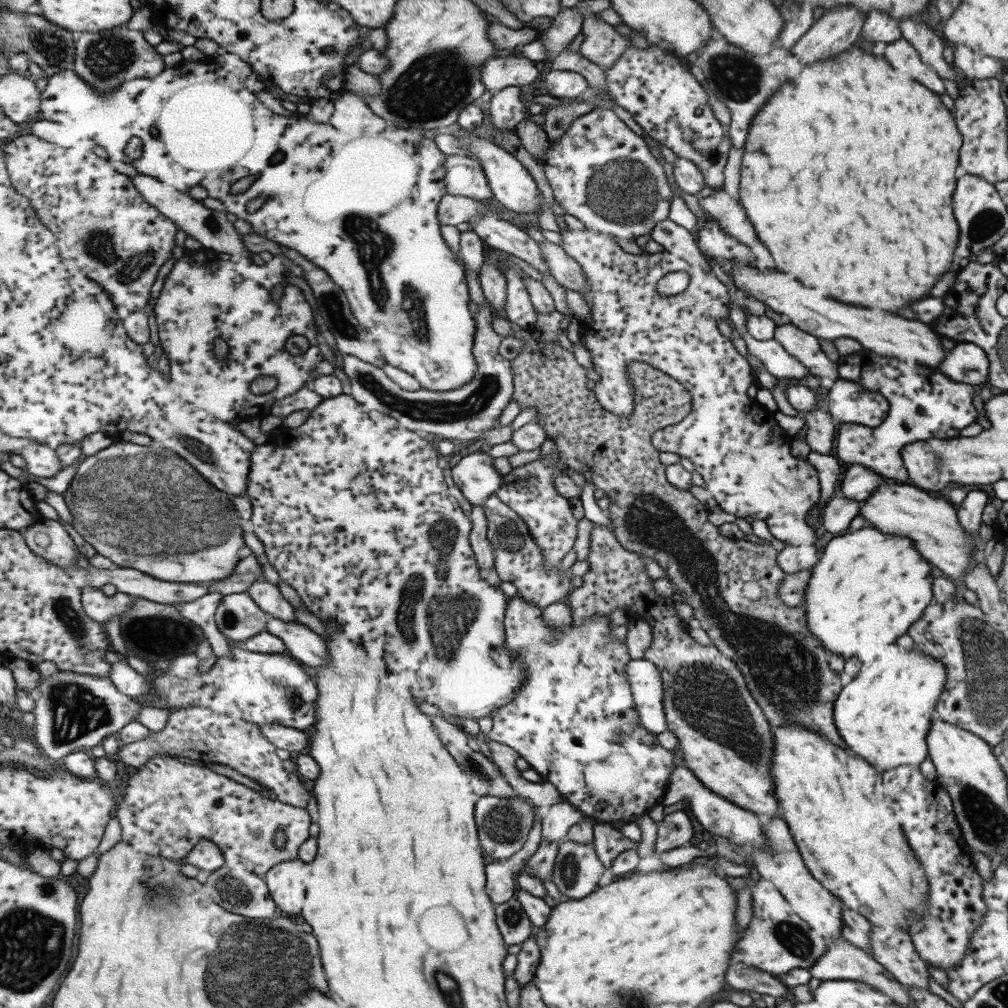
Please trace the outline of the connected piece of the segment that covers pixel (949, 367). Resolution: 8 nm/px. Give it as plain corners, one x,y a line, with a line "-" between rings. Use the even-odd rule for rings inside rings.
955,342
938,364
938,371
952,381
979,388
988,385
988,360
976,344

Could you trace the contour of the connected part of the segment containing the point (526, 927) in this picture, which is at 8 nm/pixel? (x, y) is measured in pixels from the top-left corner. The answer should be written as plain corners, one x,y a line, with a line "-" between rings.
516,899
493,904
497,929
506,946
521,945
531,936
532,926

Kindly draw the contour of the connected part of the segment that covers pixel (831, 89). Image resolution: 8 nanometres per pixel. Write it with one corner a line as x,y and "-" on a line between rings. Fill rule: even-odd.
851,48
847,52
837,54
835,58
807,64
805,70
801,70
801,74
795,78
795,82
781,82
779,88
771,94
771,98
767,98
761,110
751,118
740,156
739,202
754,233
782,273
800,280
807,287
821,286
825,290
825,296
833,300
895,312
897,308
927,296
927,290
935,284
937,276
941,276
951,264
953,248
957,244
957,224
951,216
951,194
955,184
957,150
961,146
961,139
952,111
947,110
931,90
923,88
909,76
905,80
905,76
893,70
885,60
861,48

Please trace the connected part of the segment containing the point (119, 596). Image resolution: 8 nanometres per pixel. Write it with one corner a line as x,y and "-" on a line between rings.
87,587
83,588
82,603
86,613
94,618
97,622
105,623
109,618
120,616
130,609
135,597
118,592
109,598
107,594
103,594
101,589

